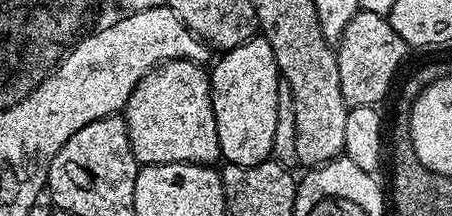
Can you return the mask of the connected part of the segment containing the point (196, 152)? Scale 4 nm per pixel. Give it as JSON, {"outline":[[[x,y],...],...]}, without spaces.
{"outline":[[[183,59],[165,60],[147,70],[134,85],[126,103],[126,134],[139,166],[215,164],[221,158],[216,115],[210,98],[210,78],[201,64]]]}

